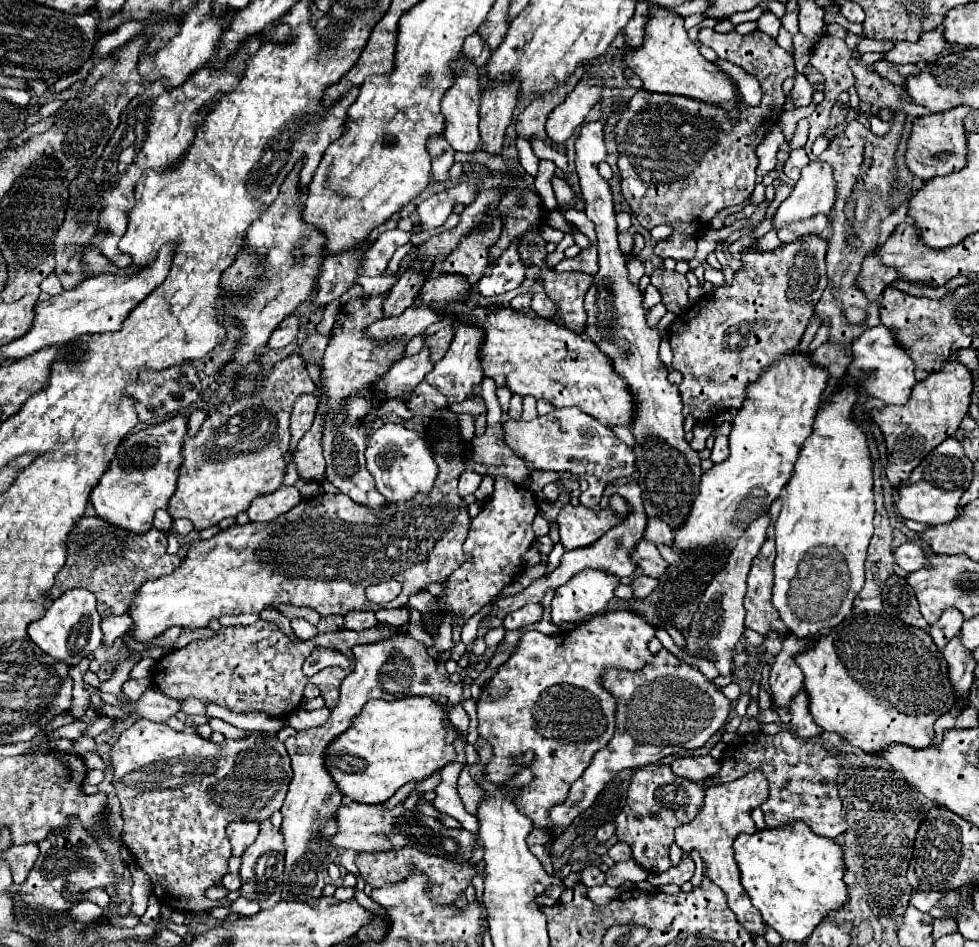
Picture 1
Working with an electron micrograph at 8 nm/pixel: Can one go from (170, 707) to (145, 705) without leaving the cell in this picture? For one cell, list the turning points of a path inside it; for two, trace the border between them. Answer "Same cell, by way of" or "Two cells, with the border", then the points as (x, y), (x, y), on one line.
Same cell, by way of (172, 710), (156, 710)

